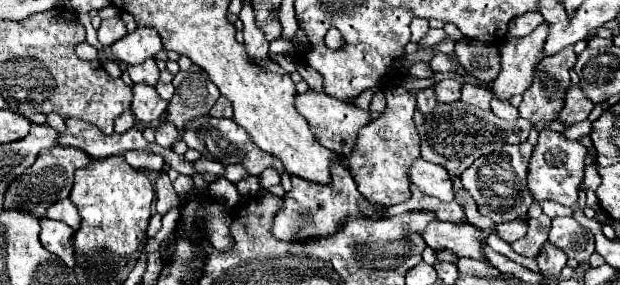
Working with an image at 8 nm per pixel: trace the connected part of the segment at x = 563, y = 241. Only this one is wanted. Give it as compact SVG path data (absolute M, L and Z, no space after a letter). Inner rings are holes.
M555 218L549 230L549 242L579 264L587 262L595 252L595 236L575 218Z

